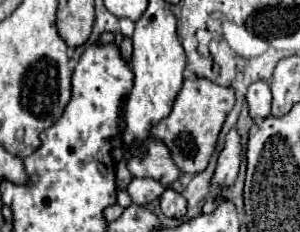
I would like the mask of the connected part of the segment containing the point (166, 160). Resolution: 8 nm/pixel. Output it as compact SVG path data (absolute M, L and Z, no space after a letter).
M150 139L144 153L132 153L132 157L126 161L128 171L134 177L150 177L160 181L164 187L168 187L172 181L178 179L180 171L170 159L168 147L164 147L160 141Z

